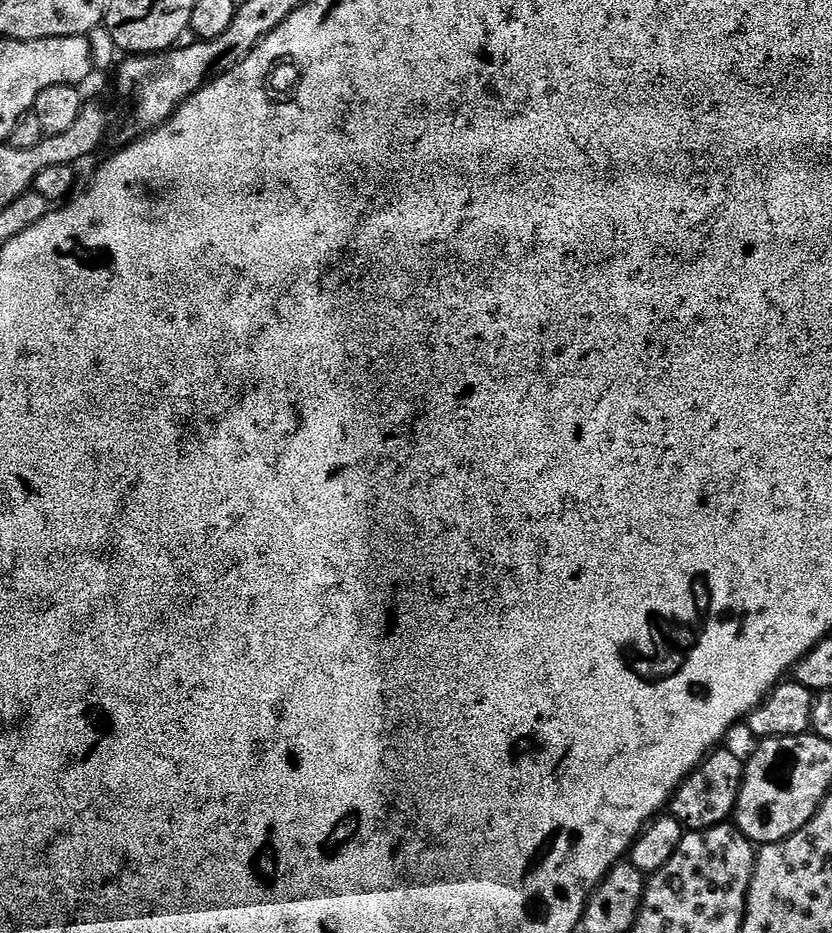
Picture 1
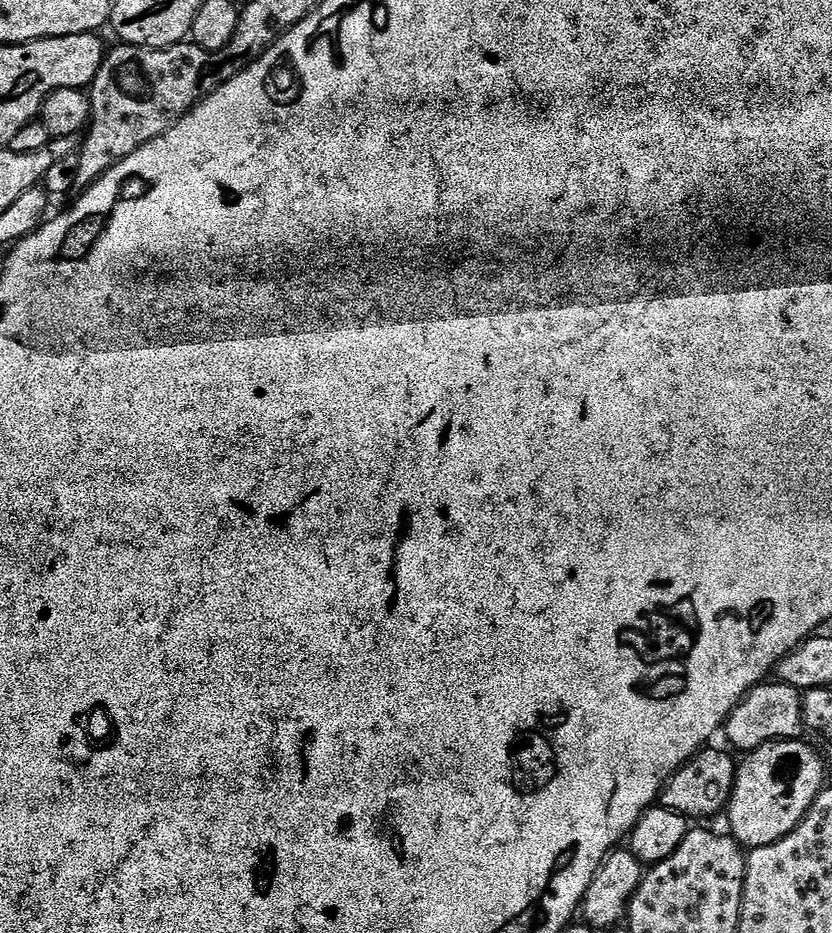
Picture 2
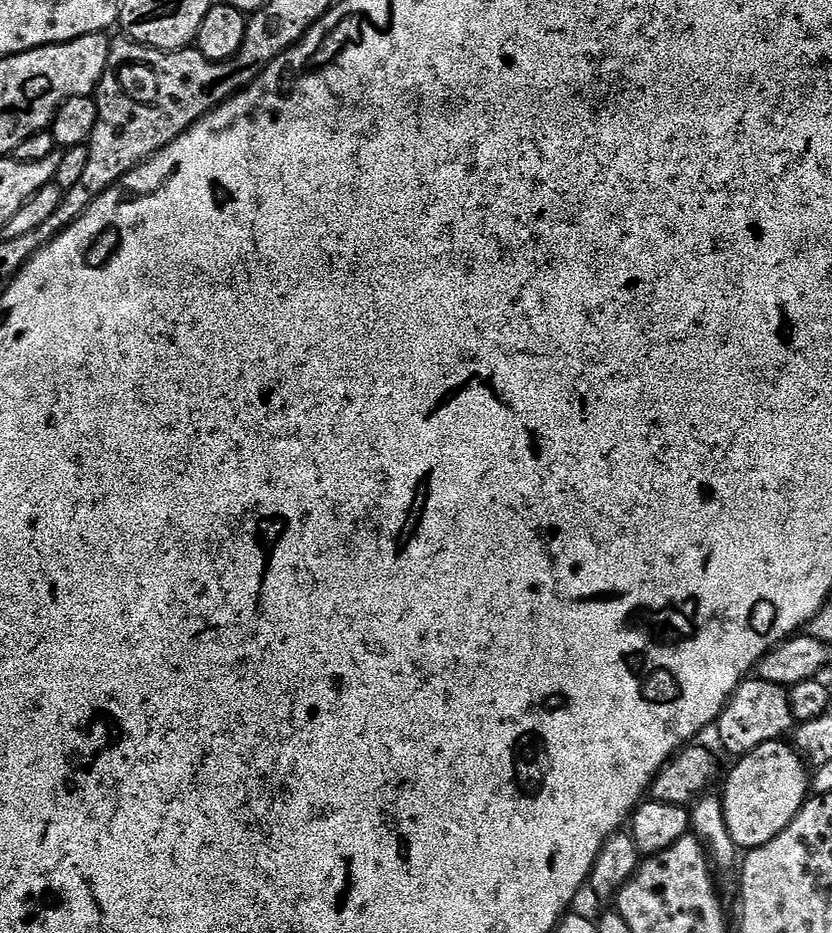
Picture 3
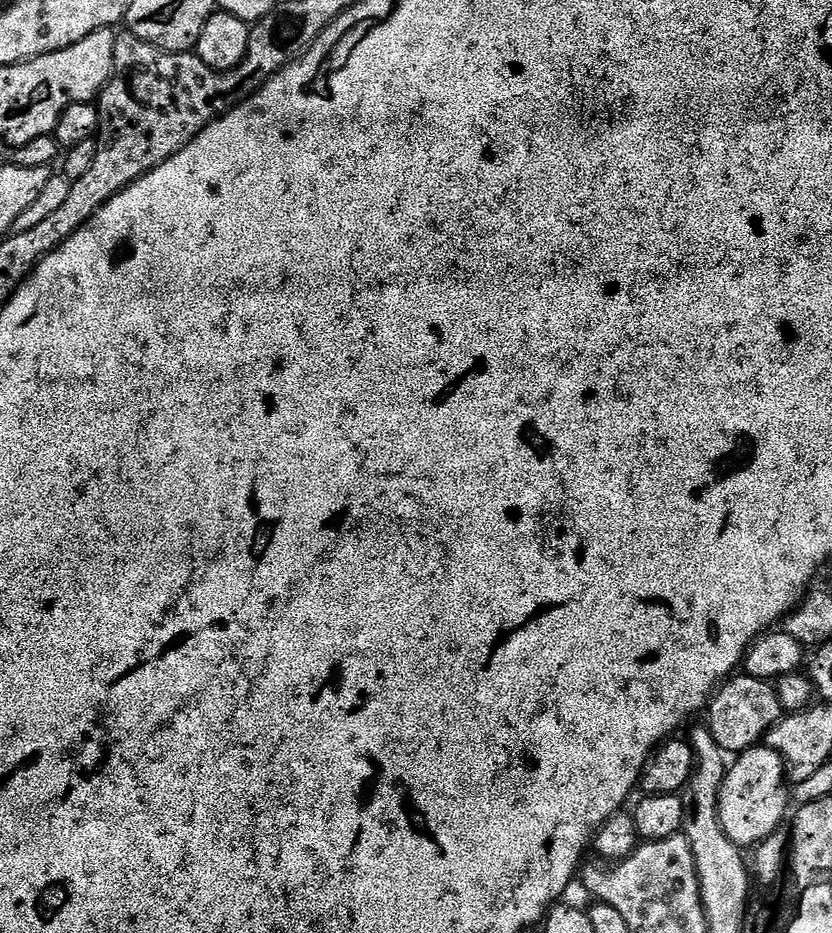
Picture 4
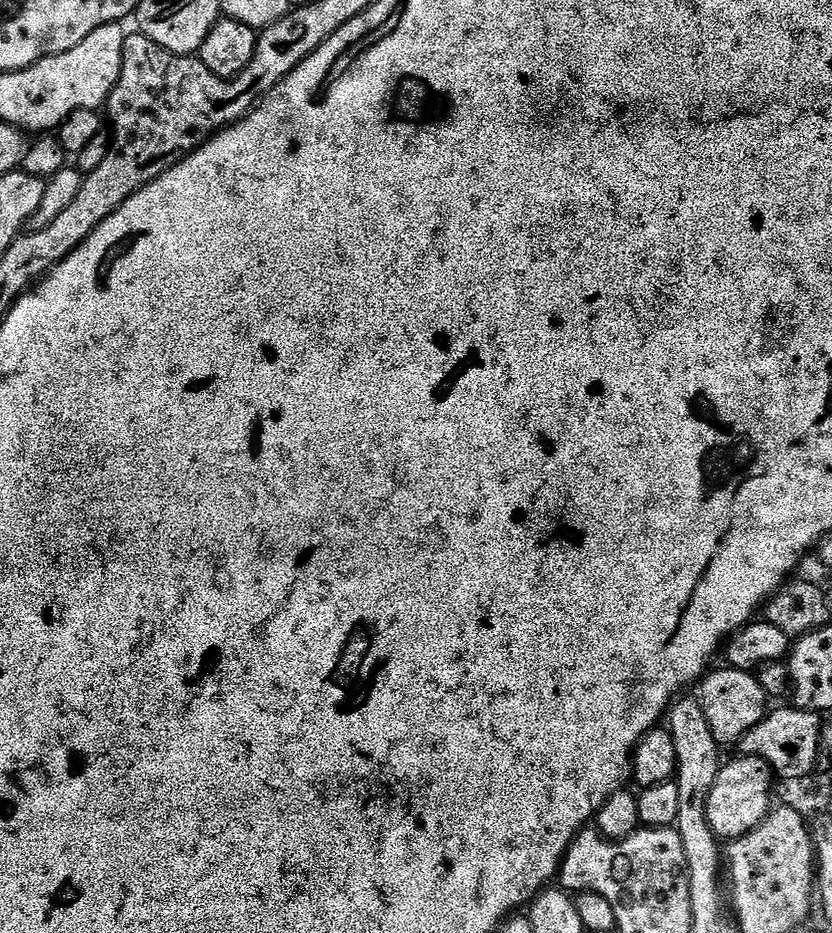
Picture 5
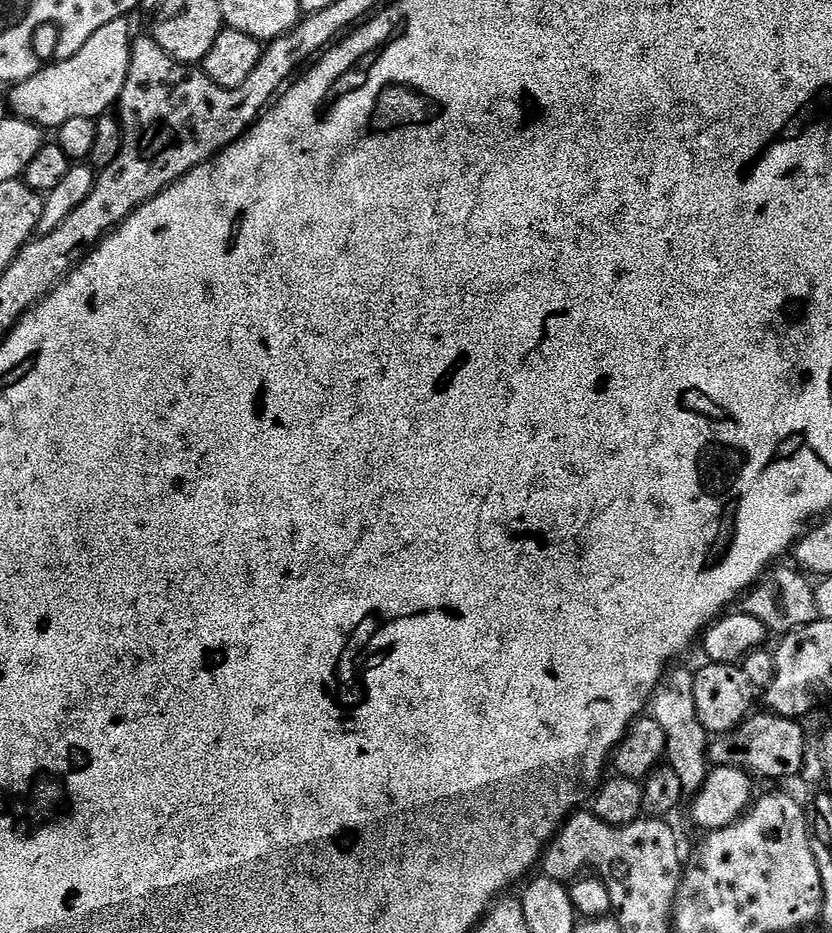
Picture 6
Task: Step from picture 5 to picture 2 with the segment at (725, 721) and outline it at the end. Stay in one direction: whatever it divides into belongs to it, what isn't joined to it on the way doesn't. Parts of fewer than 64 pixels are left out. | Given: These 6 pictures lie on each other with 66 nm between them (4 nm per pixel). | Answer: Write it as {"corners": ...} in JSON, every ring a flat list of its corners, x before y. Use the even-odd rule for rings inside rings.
{"corners":[[765,682,751,688,740,700,740,704,728,716,726,733,733,749,741,748,741,753,753,752,758,746,775,740,798,740,805,735,804,718,802,716,801,689,779,682]]}

